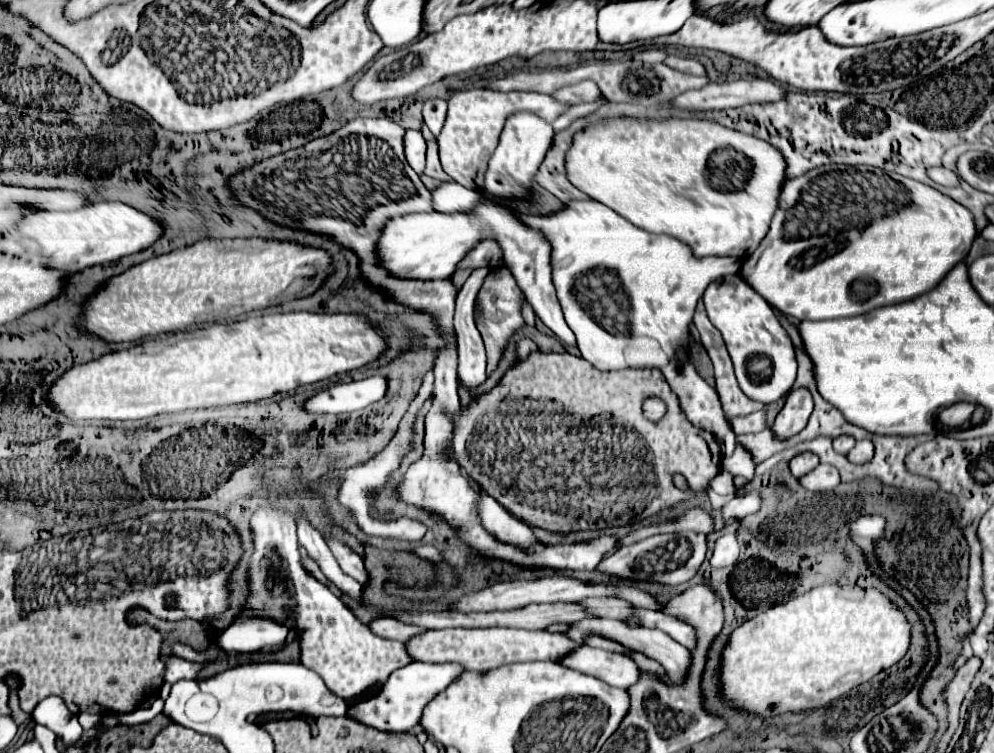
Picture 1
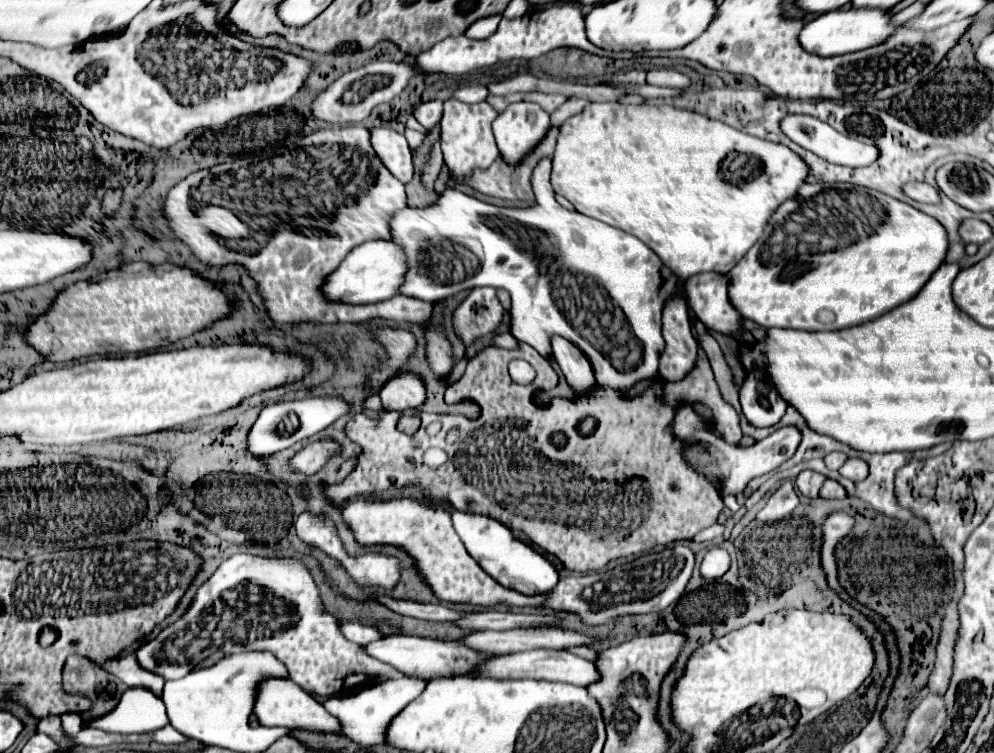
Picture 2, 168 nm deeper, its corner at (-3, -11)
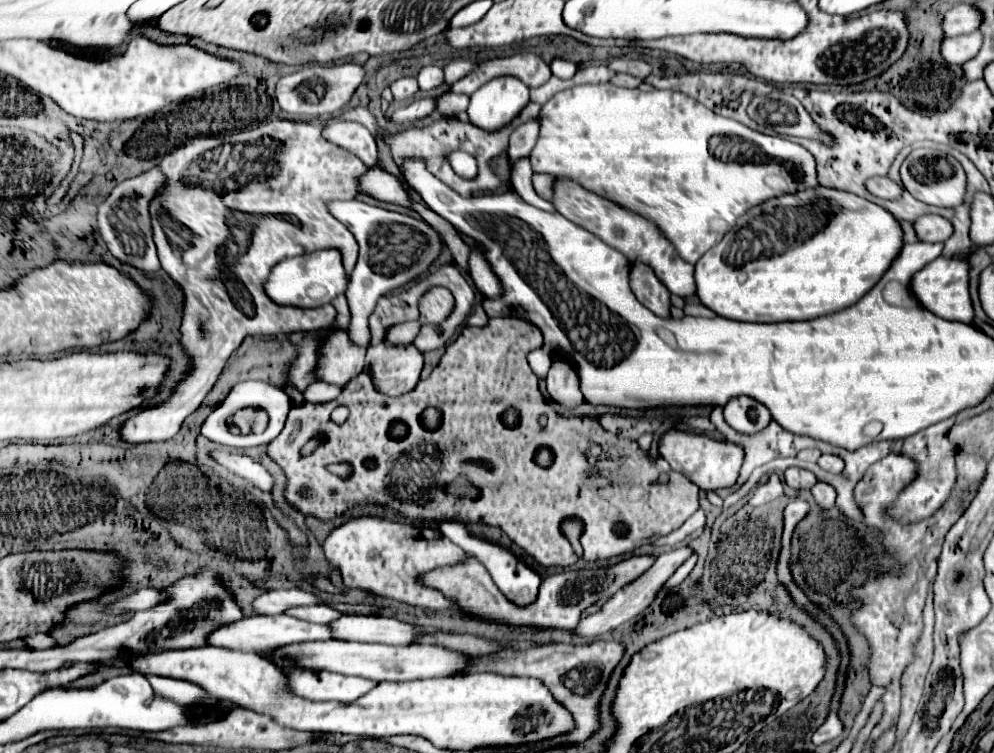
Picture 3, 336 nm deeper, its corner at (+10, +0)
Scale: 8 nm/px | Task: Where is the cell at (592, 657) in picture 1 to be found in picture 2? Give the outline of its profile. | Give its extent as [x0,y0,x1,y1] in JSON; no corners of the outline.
[483,650,601,686]

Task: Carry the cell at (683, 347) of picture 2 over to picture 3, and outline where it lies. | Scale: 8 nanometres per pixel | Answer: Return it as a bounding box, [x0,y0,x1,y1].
[630,263,670,317]

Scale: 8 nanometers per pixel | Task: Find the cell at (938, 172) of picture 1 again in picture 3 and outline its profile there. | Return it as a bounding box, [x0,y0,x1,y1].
[866,177,902,199]

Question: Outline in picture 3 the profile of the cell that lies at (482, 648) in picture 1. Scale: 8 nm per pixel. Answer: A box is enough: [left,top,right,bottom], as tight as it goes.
[208,615,332,651]

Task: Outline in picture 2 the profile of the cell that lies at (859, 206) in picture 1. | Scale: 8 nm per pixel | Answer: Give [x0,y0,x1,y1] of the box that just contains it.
[729,182,947,328]

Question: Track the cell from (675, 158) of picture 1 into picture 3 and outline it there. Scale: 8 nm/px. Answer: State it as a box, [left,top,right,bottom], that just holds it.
[530,83,818,263]

